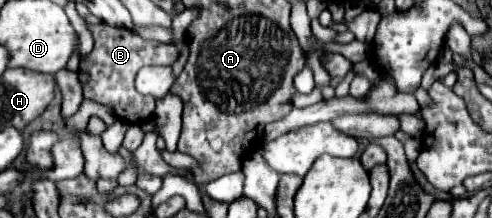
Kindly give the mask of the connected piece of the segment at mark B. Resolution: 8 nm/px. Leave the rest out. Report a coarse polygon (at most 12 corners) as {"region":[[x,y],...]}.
{"region":[[88,26],[94,48],[80,60],[84,98],[130,124],[156,100],[134,78],[146,64],[172,66],[174,44],[128,28]]}

